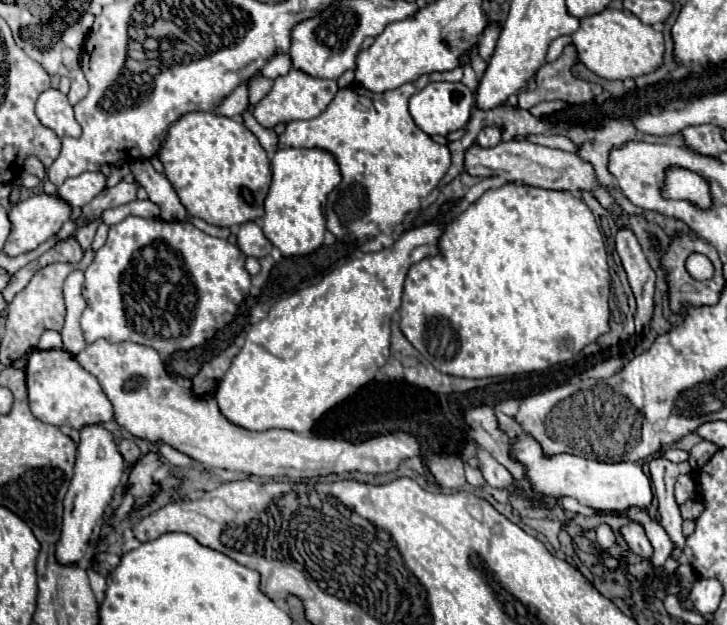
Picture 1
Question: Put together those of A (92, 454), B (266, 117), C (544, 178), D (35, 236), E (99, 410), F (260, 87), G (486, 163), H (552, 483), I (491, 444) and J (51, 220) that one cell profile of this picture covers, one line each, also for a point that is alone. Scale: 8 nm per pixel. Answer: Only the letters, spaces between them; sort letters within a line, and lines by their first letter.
A
B
C G
D J
E
F
H
I

